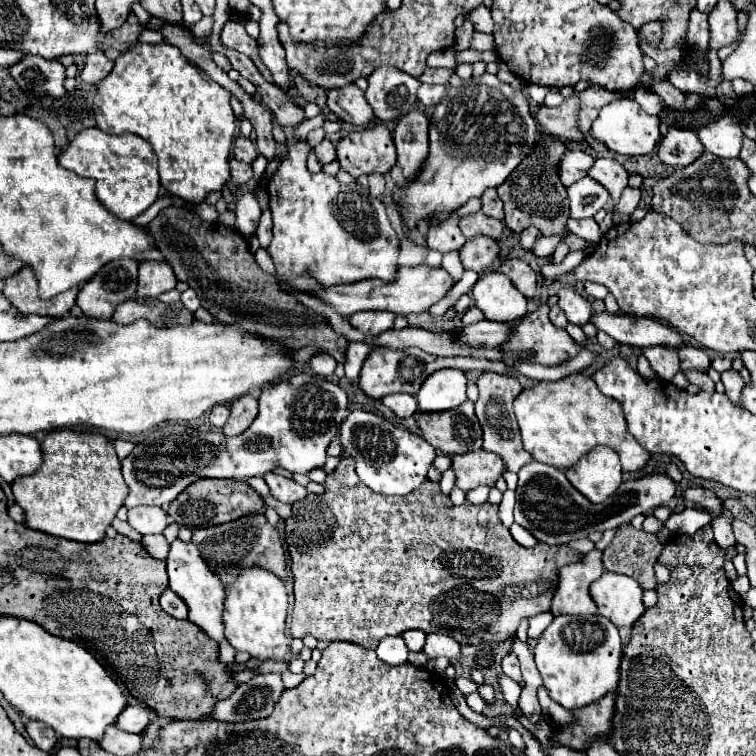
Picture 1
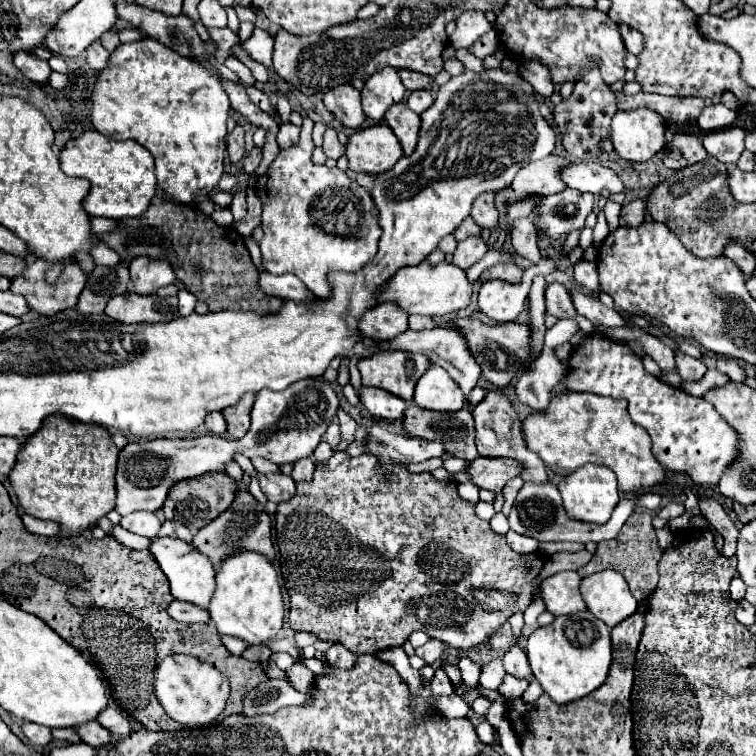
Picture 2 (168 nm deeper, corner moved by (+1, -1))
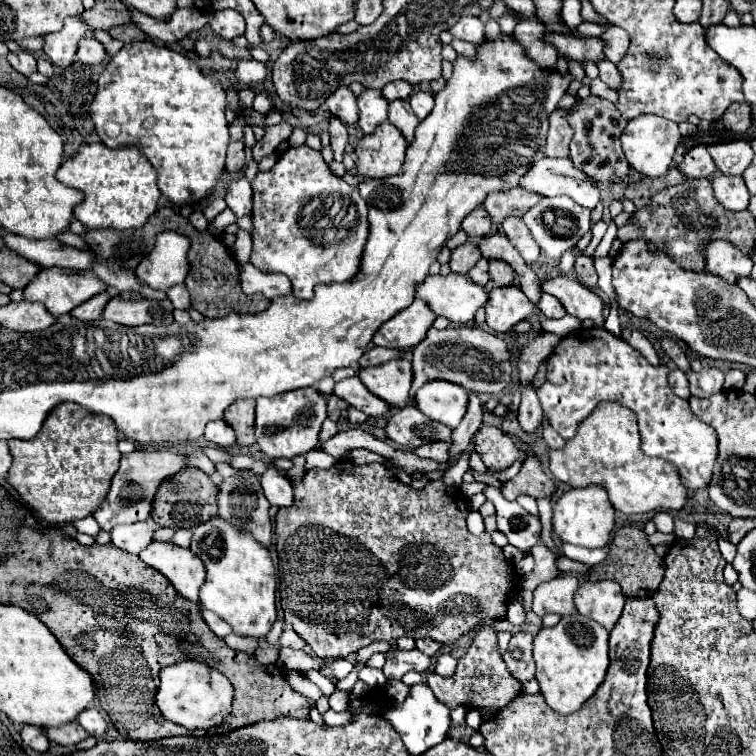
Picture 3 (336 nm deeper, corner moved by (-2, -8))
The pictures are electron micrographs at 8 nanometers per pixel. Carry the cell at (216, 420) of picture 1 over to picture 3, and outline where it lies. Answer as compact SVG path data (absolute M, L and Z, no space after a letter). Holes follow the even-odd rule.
M214 420L206 426L206 434L204 438L220 448L230 448L236 444L236 438L234 438L234 430L224 422L224 420Z

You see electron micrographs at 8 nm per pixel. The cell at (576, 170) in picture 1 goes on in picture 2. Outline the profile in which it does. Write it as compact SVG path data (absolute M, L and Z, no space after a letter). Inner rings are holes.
M549 155L547 159L527 163L527 167L523 167L515 175L515 179L509 187L495 193L495 207L499 211L499 239L495 243L495 249L501 251L505 237L509 235L509 227L507 227L507 219L505 219L507 207L511 203L523 201L527 197L545 197L545 195L553 195L553 193L559 193L561 189L565 189L565 183L559 179L559 169L567 163L569 163L569 159L563 159L557 155Z

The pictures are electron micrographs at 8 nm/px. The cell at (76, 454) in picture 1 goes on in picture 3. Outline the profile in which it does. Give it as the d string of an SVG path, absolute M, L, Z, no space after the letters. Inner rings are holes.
M70 402L58 406L58 410L46 418L36 438L14 440L8 442L8 446L14 458L8 482L50 526L64 526L92 516L106 500L122 458L114 422L110 422L110 418L98 418L98 414L86 414L86 410L70 406Z

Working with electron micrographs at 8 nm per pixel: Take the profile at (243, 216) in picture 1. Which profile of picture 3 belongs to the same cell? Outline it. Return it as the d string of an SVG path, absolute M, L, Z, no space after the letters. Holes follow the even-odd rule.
M240 178L228 186L226 204L238 218L252 212L252 188L246 178Z

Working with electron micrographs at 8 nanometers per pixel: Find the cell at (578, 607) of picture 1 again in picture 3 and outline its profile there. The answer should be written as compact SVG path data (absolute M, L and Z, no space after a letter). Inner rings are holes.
M556 576L554 580L548 580L544 584L540 584L534 590L534 604L532 610L538 616L544 614L560 614L560 616L568 616L576 612L576 604L574 604L574 592L578 590L580 582L576 576Z

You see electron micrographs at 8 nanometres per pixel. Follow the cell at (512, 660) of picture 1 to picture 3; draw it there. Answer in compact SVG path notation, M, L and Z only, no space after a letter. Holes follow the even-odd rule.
M516 632L510 640L508 650L504 652L504 662L508 672L522 684L534 678L534 660L532 660L532 634Z

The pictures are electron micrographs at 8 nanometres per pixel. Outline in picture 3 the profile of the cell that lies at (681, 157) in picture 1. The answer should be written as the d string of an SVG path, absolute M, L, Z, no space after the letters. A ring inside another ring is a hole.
M694 146L690 148L682 162L678 164L678 170L688 178L708 178L716 170L706 146Z

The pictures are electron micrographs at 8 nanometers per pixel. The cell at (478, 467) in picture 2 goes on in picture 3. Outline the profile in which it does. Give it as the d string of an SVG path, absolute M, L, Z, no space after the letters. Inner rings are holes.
M528 456L522 462L520 472L512 480L502 482L502 486L500 486L500 492L506 500L514 500L518 494L528 494L532 498L552 496L554 490L556 490L554 480L546 476L546 472L542 470L536 456Z

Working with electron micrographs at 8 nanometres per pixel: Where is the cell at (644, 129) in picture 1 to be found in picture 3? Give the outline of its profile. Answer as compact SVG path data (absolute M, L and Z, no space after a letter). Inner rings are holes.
M638 116L638 118L634 118L634 120L630 120L626 124L620 140L622 140L622 148L624 148L628 164L636 172L654 178L654 176L662 176L662 174L668 172L668 166L672 162L674 150L680 144L680 132L678 132L678 124L670 122L666 118L660 118L660 116Z

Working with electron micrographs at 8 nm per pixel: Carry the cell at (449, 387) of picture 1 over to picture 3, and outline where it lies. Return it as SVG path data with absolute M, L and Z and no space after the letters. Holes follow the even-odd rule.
M430 380L416 392L416 408L434 422L456 428L464 418L468 392L464 386L446 380Z

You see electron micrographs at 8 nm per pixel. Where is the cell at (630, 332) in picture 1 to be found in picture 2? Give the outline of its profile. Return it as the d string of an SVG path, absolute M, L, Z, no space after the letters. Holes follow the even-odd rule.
M571 291L573 305L579 315L587 317L593 325L607 325L607 327L621 327L625 325L625 319L615 311L605 307L597 297L585 295L581 291Z

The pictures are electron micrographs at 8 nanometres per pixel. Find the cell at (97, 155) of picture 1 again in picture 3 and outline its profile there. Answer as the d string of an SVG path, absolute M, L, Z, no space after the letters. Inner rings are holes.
M102 142L82 144L56 172L56 178L84 192L84 202L74 208L74 216L86 228L116 228L128 230L144 226L158 204L160 190L156 186L156 170L146 160L140 148L108 148Z

